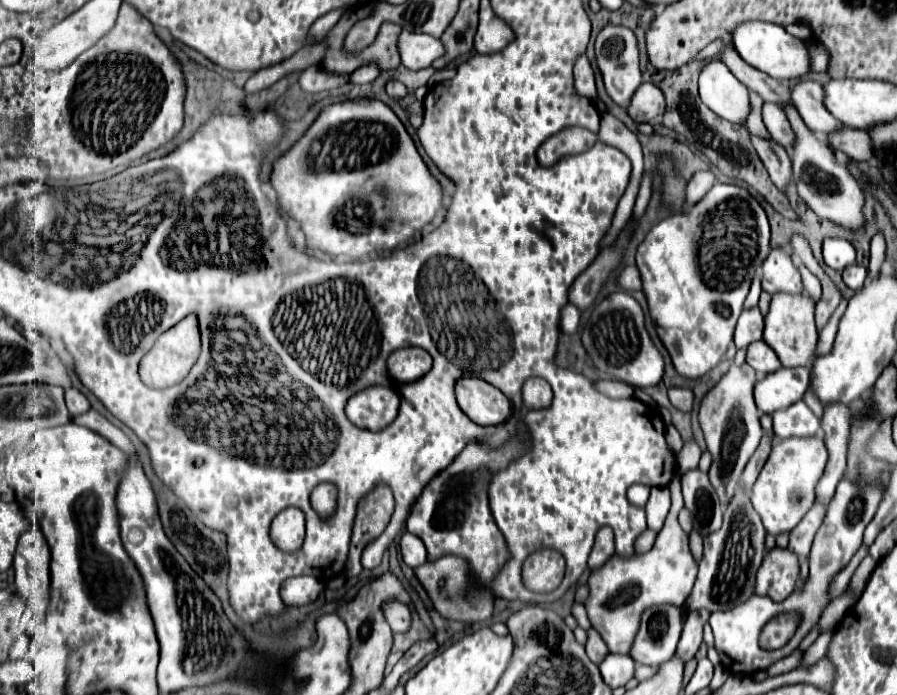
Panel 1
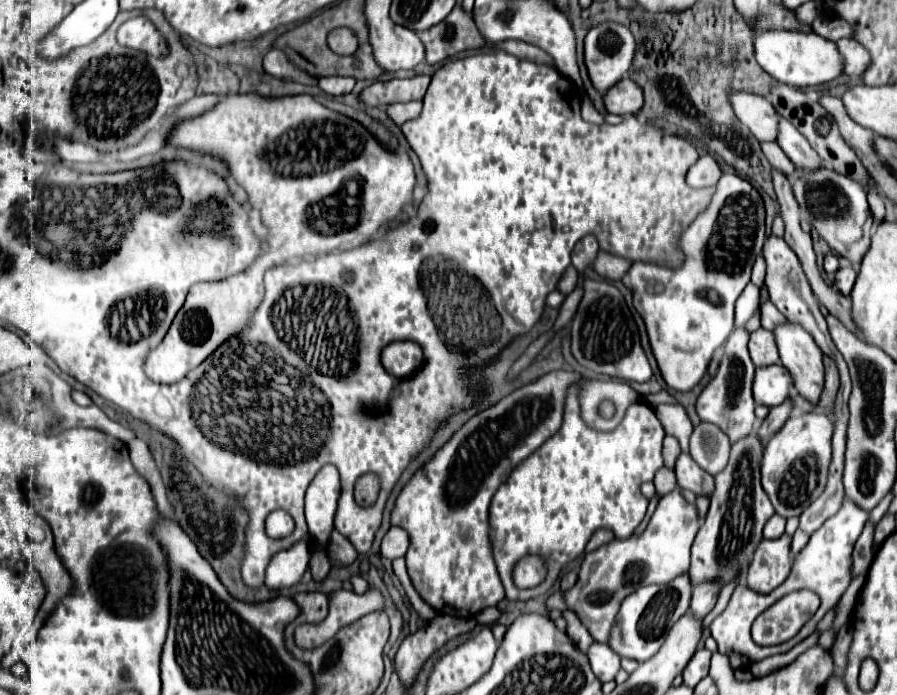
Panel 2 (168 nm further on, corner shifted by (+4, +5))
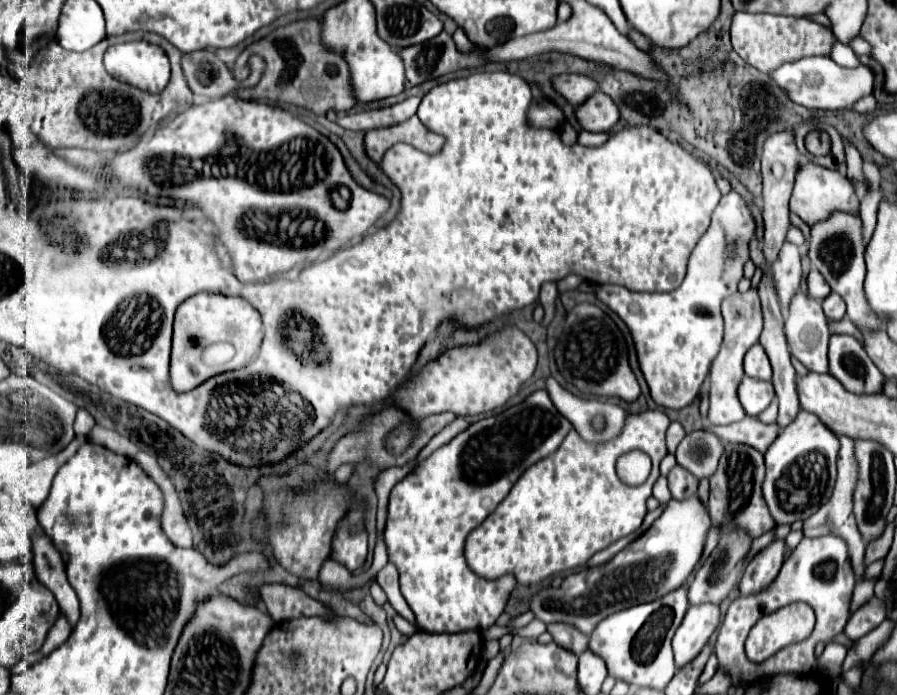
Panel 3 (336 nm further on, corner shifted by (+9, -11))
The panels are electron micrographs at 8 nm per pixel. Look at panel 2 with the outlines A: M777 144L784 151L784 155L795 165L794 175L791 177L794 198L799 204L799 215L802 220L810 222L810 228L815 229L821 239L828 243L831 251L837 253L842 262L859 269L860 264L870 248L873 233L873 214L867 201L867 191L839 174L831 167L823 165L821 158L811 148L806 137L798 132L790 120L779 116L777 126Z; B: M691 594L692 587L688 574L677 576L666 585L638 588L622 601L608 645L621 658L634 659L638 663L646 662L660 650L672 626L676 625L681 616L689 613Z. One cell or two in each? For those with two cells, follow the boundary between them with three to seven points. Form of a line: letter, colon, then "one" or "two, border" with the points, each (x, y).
A: two, border (823, 165), (812, 169), (795, 167)
B: one

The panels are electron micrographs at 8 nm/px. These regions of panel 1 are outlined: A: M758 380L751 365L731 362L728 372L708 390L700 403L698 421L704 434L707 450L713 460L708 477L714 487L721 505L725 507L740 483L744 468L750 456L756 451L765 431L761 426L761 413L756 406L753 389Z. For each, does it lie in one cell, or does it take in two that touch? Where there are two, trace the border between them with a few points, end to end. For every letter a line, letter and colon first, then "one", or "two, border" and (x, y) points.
A: one

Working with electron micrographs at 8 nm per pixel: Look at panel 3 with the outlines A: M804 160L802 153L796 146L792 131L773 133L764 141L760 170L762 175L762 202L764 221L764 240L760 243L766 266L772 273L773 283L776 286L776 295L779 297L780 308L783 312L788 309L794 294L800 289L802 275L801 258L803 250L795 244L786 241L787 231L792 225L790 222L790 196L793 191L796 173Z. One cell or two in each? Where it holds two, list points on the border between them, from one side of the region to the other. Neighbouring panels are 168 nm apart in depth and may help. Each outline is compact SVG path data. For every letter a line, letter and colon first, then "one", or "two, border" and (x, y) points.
A: two, border (786, 241), (782, 244), (772, 263), (767, 266)

